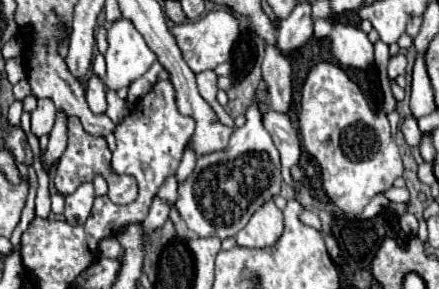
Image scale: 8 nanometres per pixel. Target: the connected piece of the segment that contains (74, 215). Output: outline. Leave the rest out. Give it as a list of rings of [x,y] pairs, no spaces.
[[[92,183],[80,185],[72,195],[66,197],[66,207],[64,207],[64,217],[70,225],[84,225],[86,219],[90,217],[92,203],[94,203],[94,187]]]

